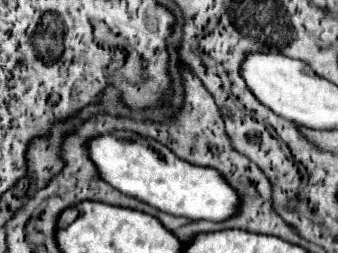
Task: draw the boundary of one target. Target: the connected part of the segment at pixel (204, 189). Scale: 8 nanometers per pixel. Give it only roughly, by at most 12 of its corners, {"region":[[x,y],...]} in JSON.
{"region":[[156,139],[90,141],[100,177],[164,213],[226,221],[240,195]]}

